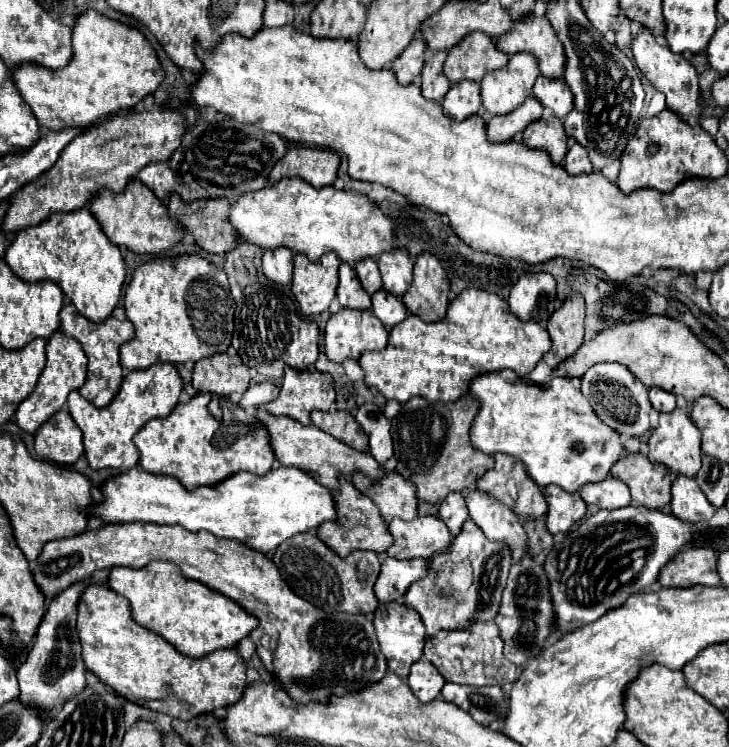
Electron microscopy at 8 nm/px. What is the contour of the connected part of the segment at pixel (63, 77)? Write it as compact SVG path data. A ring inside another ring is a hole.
M92 9L76 17L72 27L72 49L74 55L62 69L22 63L12 71L16 89L30 105L38 125L46 129L90 127L108 113L134 107L144 95L154 93L164 79L154 49L138 29L108 19Z

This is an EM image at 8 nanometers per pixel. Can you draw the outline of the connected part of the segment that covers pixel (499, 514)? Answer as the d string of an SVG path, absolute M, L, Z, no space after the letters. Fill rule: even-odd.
M472 489L472 493L466 497L466 503L470 519L484 531L486 537L508 545L512 561L522 561L524 555L528 555L528 535L508 507L476 489Z

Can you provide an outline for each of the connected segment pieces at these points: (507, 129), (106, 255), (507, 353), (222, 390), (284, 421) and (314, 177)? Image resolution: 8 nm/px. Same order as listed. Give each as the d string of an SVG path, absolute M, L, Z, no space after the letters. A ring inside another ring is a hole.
M528 97L520 107L516 107L512 113L508 115L496 115L490 117L486 123L486 135L488 141L494 143L504 143L504 141L512 141L516 137L516 133L524 131L526 125L530 125L532 121L542 117L542 105L534 99Z
M88 207L70 213L54 213L40 225L18 231L6 249L4 261L24 281L50 279L58 283L78 313L94 323L110 317L126 277L120 249L108 241Z
M464 289L454 301L448 305L448 313L438 323L424 323L416 315L408 315L400 325L392 327L390 341L382 351L368 351L362 353L360 367L364 369L364 381L368 387L376 387L386 399L396 399L406 403L412 397L424 397L428 401L456 401L460 395L466 393L468 381L476 375L512 369L520 377L526 377L542 355L550 349L548 331L536 321L520 321L510 309L504 299L496 293L482 291L482 289Z
M216 353L196 363L192 373L192 385L200 393L226 397L236 391L244 393L250 385L250 373L240 357L230 353Z
M258 409L254 413L254 417L266 427L266 431L270 435L270 447L272 447L276 459L280 461L280 465L298 467L298 469L306 471L308 475L314 477L314 481L318 481L326 489L336 489L338 487L338 475L352 475L354 471L368 473L368 477L374 477L374 479L382 477L384 469L380 465L376 465L376 461L370 453L354 451L352 447L348 447L346 443L340 443L338 439L324 433L316 425L304 427L298 421L292 421L290 417L268 415L264 409Z
M302 147L300 151L302 153L298 153L296 157L292 157L292 153L290 153L288 159L286 159L286 155L280 159L280 163L274 167L272 175L268 177L270 183L276 183L280 177L286 177L286 171L292 173L292 177L306 179L314 187L332 185L336 181L336 173L340 167L338 153L332 153L330 149L318 149L318 147Z

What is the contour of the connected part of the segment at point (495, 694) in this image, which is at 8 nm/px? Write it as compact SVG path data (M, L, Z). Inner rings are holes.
M446 683L440 695L468 711L480 725L488 725L496 719L504 719L508 713L508 699L502 687L470 687L458 683Z

